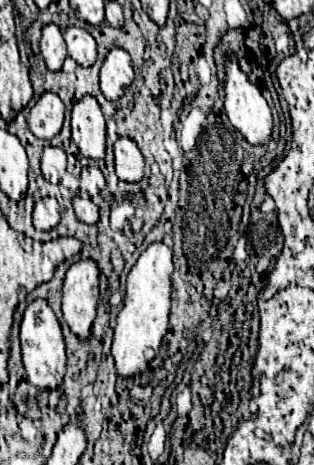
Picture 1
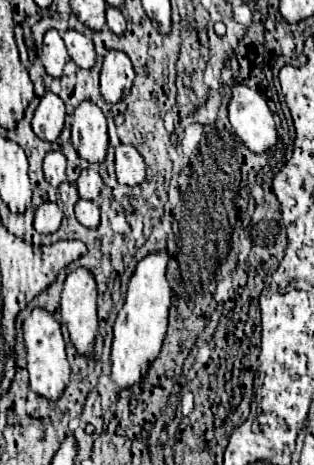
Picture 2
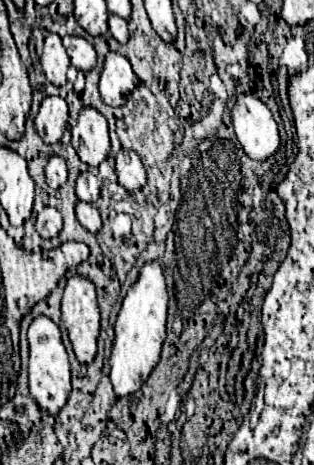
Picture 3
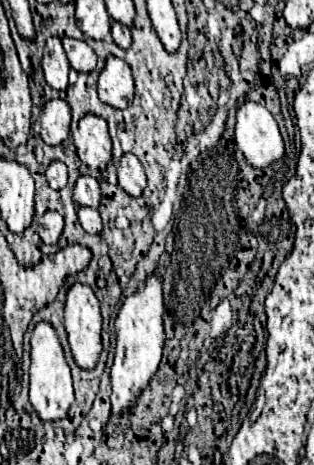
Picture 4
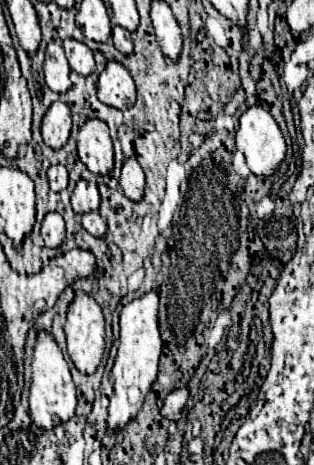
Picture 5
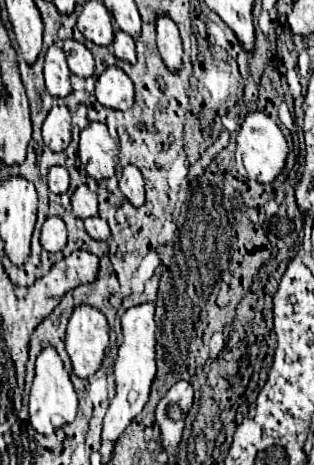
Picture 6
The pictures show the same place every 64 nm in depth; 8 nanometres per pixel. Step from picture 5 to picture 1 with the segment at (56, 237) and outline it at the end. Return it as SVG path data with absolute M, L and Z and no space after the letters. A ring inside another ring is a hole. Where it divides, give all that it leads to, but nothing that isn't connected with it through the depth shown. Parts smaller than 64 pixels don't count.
M42 198L36 206L34 206L34 228L36 230L52 230L58 226L60 222L60 210L58 210L58 202L54 198Z

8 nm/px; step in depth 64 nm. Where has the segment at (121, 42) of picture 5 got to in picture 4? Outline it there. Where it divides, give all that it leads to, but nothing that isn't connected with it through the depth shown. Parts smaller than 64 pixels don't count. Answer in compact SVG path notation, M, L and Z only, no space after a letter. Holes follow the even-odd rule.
M112 22L112 38L114 38L114 42L116 42L120 48L124 48L124 50L128 50L130 44L132 44L130 28L124 26L124 24L118 24L118 22Z

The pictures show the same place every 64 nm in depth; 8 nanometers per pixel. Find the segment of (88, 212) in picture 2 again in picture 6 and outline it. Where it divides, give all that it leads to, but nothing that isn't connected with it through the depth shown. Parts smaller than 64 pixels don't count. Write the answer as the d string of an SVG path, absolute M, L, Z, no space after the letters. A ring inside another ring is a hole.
M92 216L92 218L84 220L84 224L86 224L86 232L90 238L94 238L94 240L108 240L110 238L110 228L104 218Z

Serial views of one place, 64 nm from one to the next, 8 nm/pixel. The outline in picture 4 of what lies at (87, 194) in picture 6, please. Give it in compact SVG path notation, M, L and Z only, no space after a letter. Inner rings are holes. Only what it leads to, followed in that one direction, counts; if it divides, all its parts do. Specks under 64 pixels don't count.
M80 176L76 186L74 186L72 200L80 206L98 208L98 204L100 204L100 184L98 184L98 180L92 178L92 176Z

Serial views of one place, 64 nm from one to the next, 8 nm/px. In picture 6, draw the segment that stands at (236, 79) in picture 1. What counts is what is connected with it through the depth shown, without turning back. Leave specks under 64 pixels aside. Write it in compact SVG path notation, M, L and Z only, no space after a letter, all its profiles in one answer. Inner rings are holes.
M252 112L244 118L240 134L236 138L236 148L242 154L242 162L248 172L248 178L256 180L260 184L274 182L274 178L282 172L282 168L286 164L286 156L288 156L288 144L286 144L286 138L284 138L280 126L262 112Z

